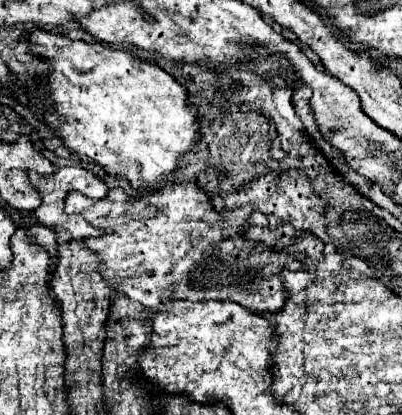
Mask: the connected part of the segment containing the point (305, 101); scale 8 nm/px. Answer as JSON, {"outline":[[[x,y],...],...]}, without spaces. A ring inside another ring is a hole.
{"outline":[[[299,86],[299,90],[293,94],[293,106],[295,106],[295,112],[297,112],[297,116],[301,118],[301,122],[303,122],[305,130],[307,130],[307,134],[309,134],[315,142],[321,144],[321,142],[323,142],[323,136],[321,136],[319,128],[315,126],[313,112],[311,112],[311,108],[309,108],[309,96],[311,96],[309,88],[307,88],[307,86]]]}

